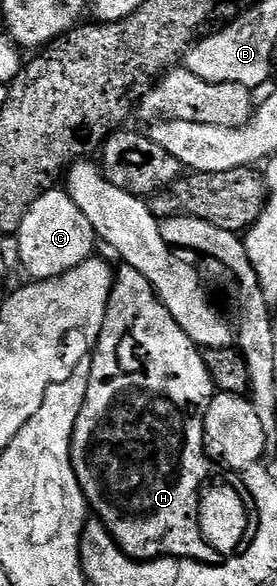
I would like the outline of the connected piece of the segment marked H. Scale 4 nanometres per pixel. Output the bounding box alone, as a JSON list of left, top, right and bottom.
[71,264,259,564]

